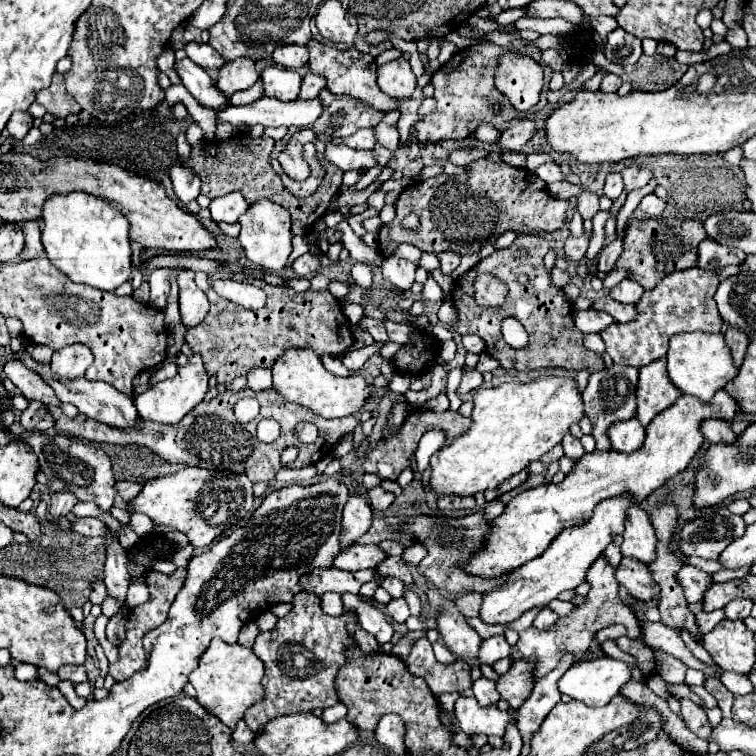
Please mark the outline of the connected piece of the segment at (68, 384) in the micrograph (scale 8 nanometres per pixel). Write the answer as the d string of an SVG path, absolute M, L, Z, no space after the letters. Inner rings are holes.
M20 350L16 354L10 354L6 356L6 360L20 360L24 362L26 368L30 370L36 370L36 374L48 382L48 386L56 392L56 398L60 402L68 402L68 404L74 404L82 414L86 414L88 418L92 420L98 420L98 422L104 422L108 426L116 426L116 428L128 428L128 426L134 426L136 422L136 406L134 406L134 400L122 392L116 392L116 388L112 388L110 384L104 384L104 382L92 382L92 380L86 380L84 376L76 378L76 380L62 380L62 376L56 376L52 374L50 370L50 364L42 364L42 362L36 362L26 350Z

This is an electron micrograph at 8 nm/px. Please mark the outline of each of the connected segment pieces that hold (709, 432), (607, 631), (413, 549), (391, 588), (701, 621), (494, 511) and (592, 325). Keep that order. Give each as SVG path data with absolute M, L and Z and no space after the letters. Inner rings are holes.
M708 418L700 422L700 432L706 440L710 440L712 444L732 444L736 440L736 434L730 430L728 422L724 420L716 420L716 418Z
M616 624L616 626L608 626L608 628L602 628L600 632L596 632L596 640L598 640L598 644L602 644L604 640L616 640L624 634L626 634L626 628Z
M414 544L414 546L410 546L410 548L404 550L402 560L404 560L406 564L416 564L416 566L418 566L420 560L422 560L426 554L428 554L426 546L422 546L422 544Z
M388 577L388 584L380 584L381 587L386 589L386 591L394 598L400 598L404 594L404 584L401 580Z
M716 610L716 612L698 612L698 614L696 614L696 622L698 622L700 630L704 630L704 634L710 632L710 630L712 630L716 624L720 624L724 618L726 618L726 616L724 616L724 610Z
M497 499L493 502L490 502L484 510L485 518L488 522L492 522L492 520L498 517L502 512L504 512L504 508L506 507L506 503Z
M584 310L584 312L572 312L574 318L574 326L588 334L588 332L602 332L606 326L610 326L614 322L614 318L606 312L600 310Z

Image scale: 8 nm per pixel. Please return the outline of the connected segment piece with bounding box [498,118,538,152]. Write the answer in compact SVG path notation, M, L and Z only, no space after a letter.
M520 120L516 122L514 126L508 126L504 132L502 132L502 138L498 142L500 148L506 148L506 150L514 150L518 152L534 134L538 132L538 126L534 120Z

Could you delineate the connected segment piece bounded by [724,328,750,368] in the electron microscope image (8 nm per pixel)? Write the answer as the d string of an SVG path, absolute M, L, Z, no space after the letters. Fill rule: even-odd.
M728 328L728 332L724 336L726 336L726 342L728 342L730 350L732 350L734 364L738 368L742 364L742 360L744 360L744 354L746 354L746 348L750 344L750 338L744 336L744 332L740 332L738 328Z

